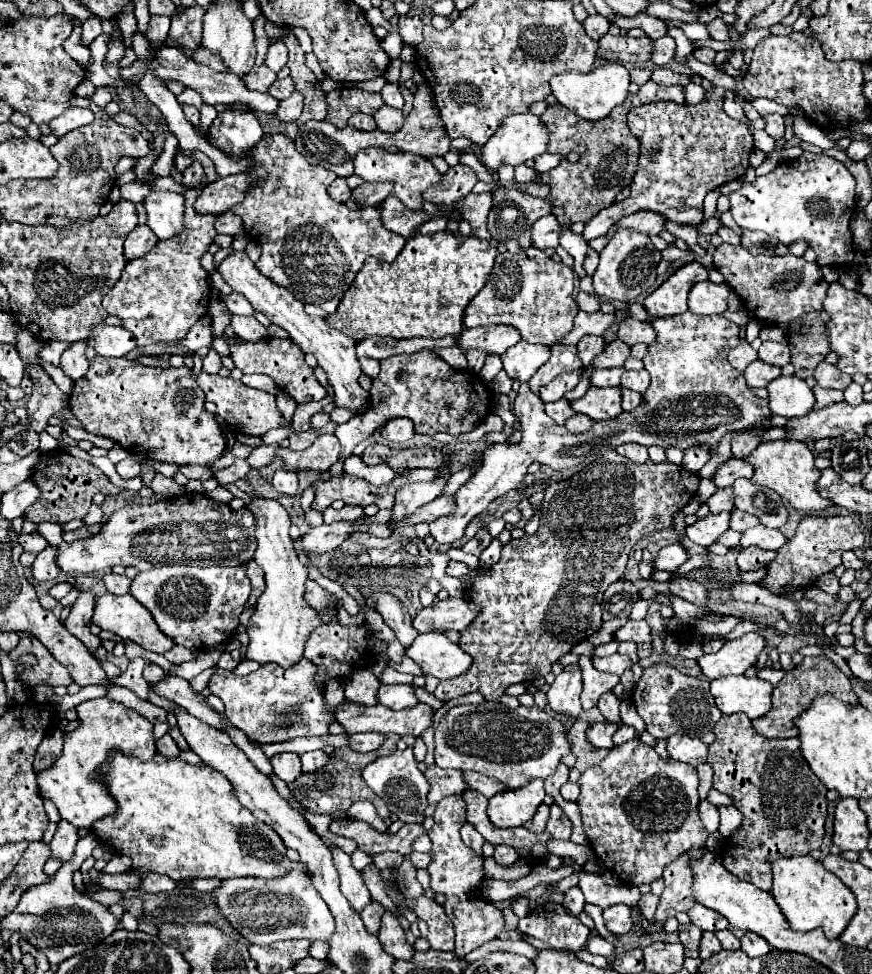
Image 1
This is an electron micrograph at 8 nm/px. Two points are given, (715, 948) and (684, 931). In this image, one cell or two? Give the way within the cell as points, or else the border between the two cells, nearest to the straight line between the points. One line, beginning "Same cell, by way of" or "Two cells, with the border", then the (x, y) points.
Two cells, with the border (699, 957), (699, 946), (701, 943), (701, 938), (703, 937), (703, 932)

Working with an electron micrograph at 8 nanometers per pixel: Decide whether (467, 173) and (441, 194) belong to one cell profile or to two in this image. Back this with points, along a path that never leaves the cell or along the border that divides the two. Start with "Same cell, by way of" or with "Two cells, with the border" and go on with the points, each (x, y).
Same cell, by way of (452, 190), (442, 194)

